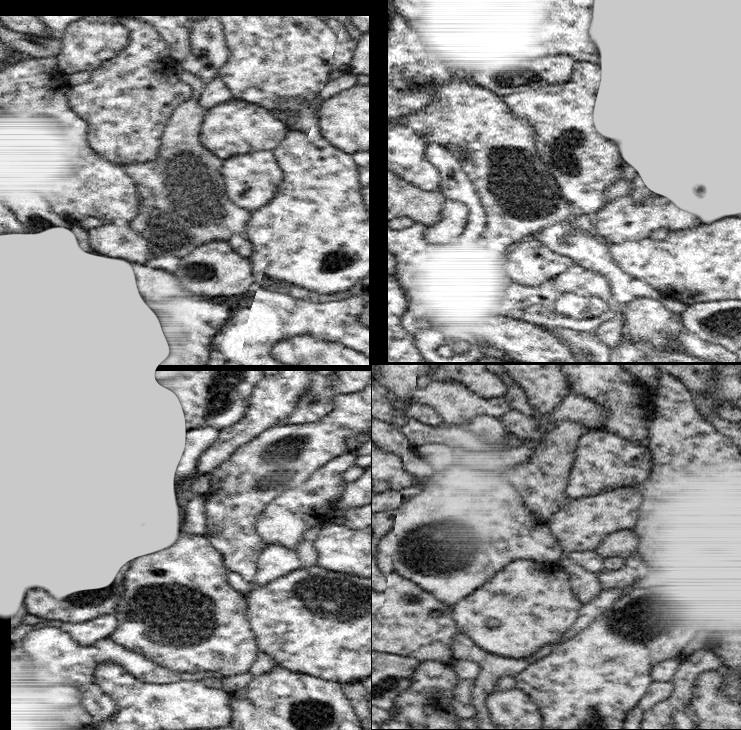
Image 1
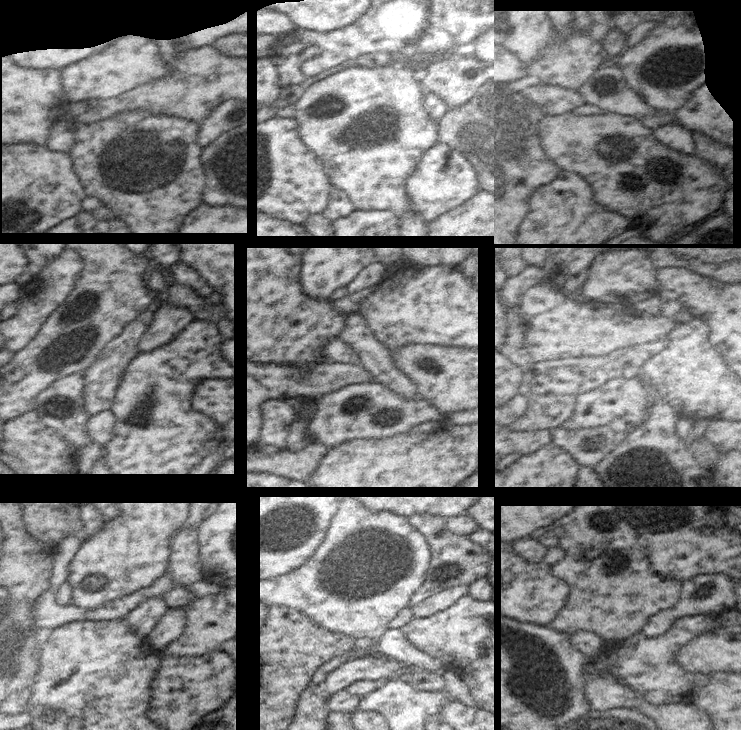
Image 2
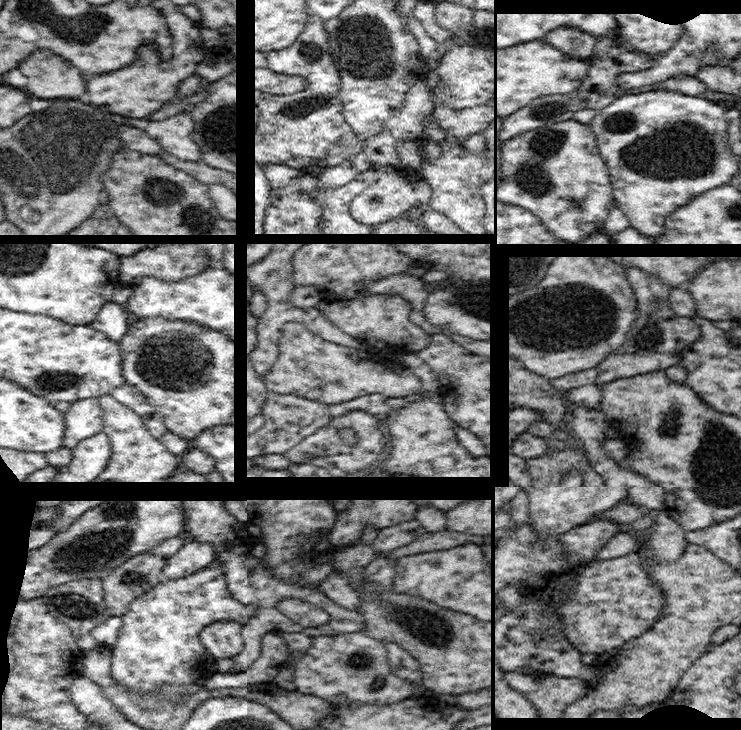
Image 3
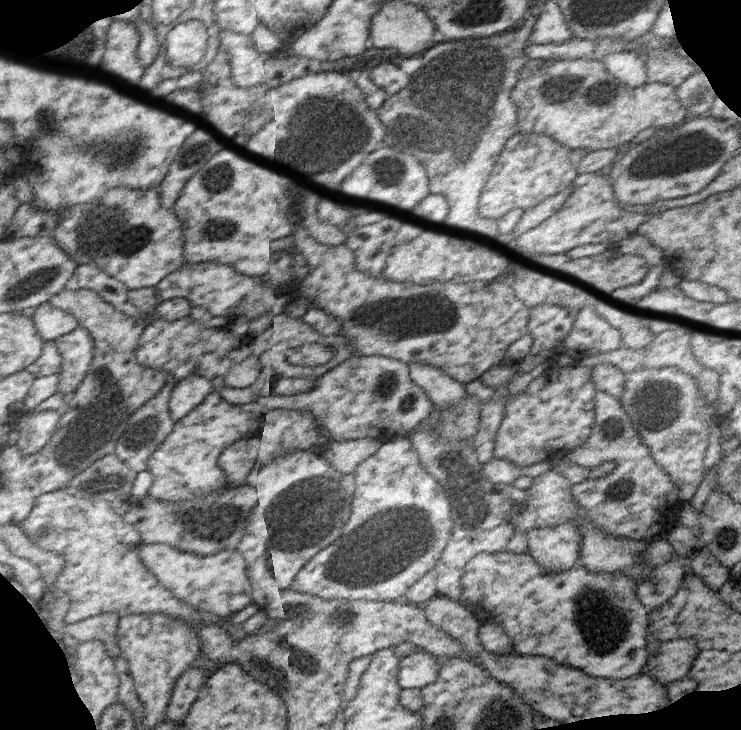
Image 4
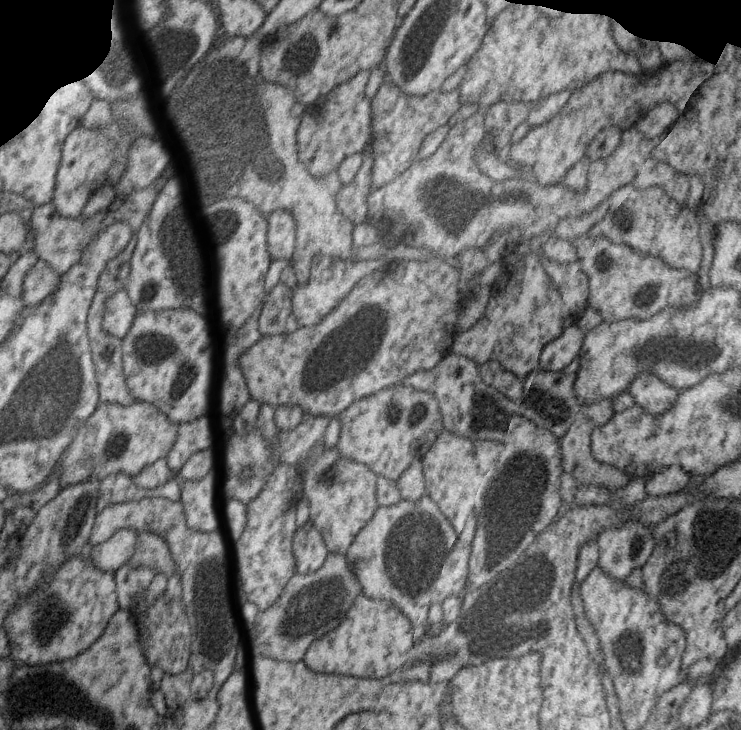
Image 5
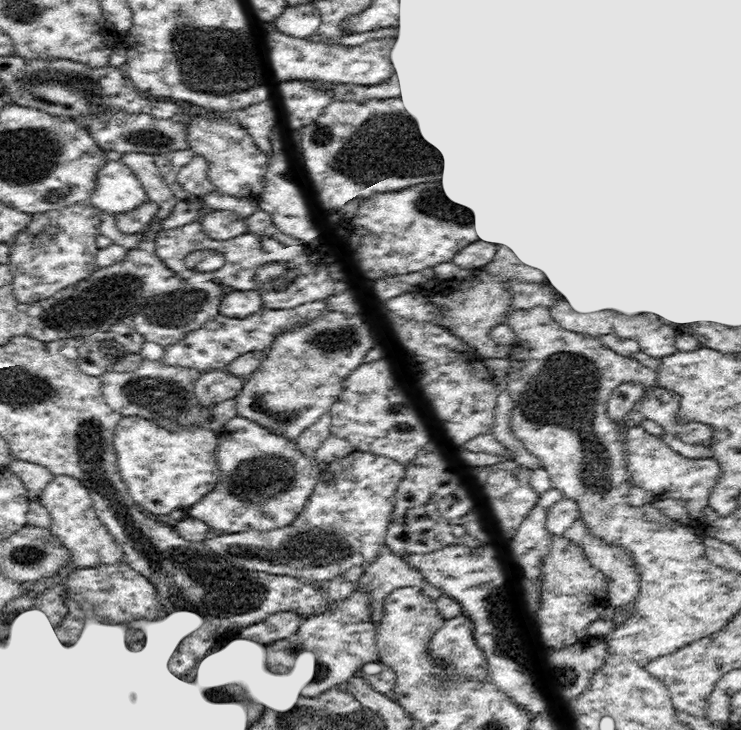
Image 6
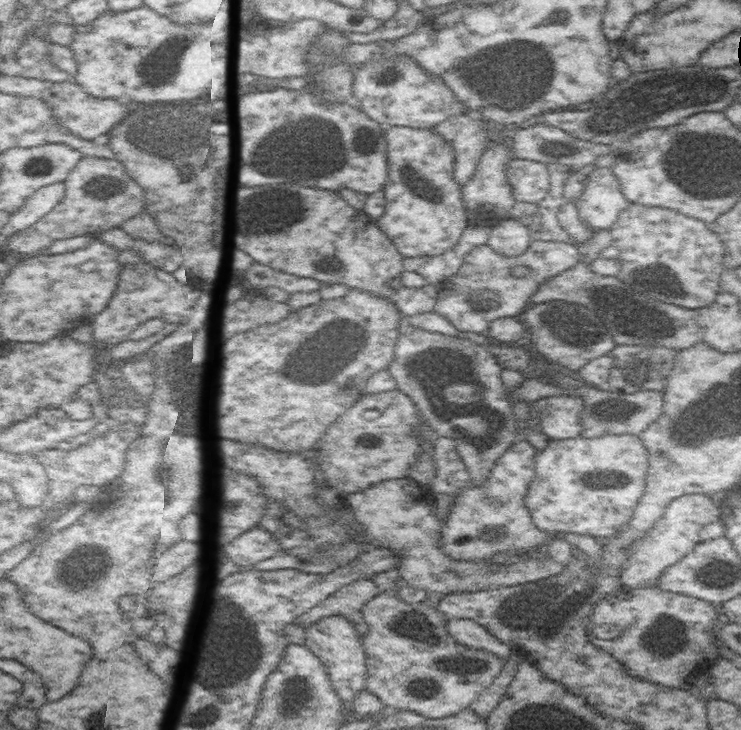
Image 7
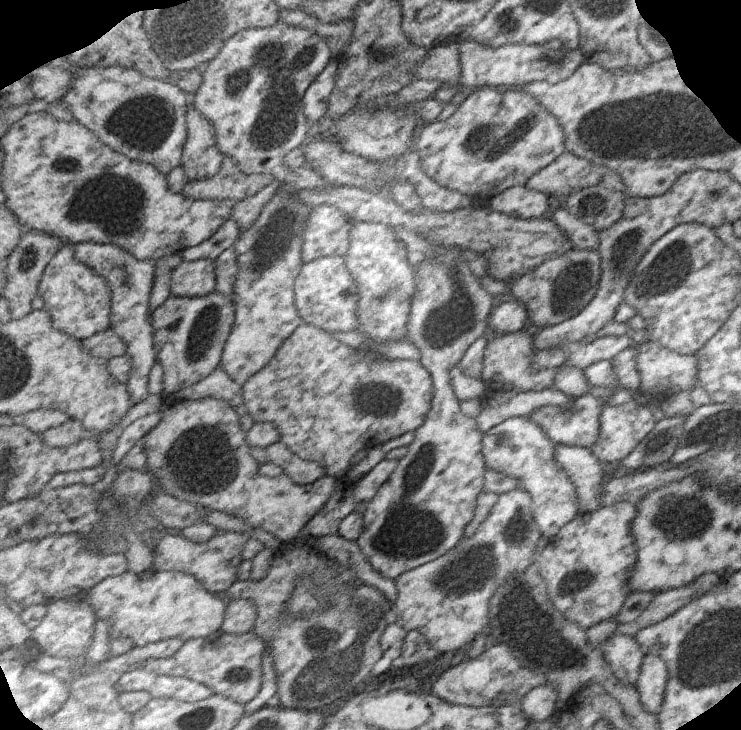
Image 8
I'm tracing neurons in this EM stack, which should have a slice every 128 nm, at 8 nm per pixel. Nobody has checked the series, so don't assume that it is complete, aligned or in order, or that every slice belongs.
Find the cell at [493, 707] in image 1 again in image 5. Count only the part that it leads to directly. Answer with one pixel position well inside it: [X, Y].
[310, 550]

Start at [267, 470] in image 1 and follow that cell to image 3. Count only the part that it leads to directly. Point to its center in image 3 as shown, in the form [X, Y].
[147, 510]

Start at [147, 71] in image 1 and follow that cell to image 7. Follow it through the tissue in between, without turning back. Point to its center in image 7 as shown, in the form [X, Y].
[161, 256]

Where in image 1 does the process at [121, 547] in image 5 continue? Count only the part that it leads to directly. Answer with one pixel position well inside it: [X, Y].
[274, 560]

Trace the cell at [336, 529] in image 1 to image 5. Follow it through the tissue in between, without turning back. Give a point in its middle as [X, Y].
[63, 616]

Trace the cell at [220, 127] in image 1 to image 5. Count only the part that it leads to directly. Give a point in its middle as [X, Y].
[282, 225]

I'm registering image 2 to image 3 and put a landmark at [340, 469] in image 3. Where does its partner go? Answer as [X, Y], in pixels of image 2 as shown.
[614, 426]

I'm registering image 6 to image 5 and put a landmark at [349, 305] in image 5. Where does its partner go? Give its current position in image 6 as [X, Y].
[424, 348]

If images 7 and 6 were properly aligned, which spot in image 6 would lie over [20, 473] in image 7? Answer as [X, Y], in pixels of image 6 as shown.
[735, 484]

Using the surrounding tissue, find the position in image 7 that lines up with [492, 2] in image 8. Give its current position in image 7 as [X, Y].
[673, 600]

